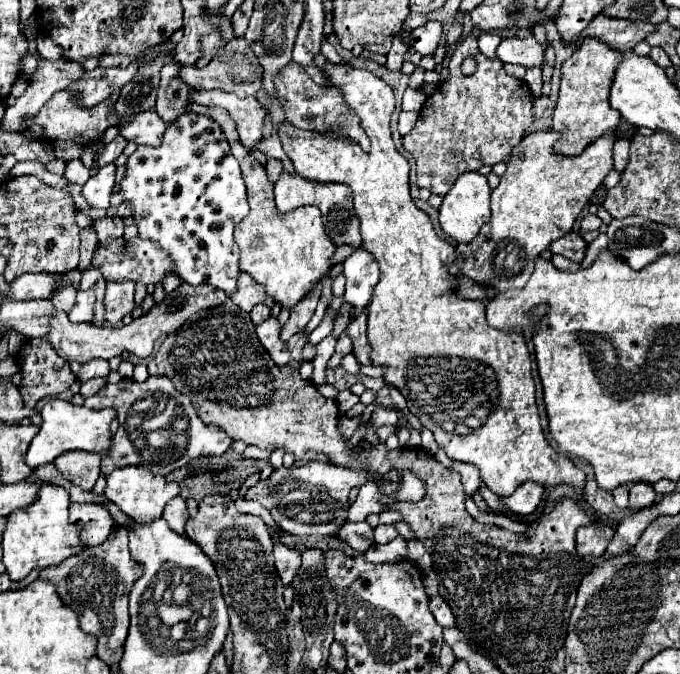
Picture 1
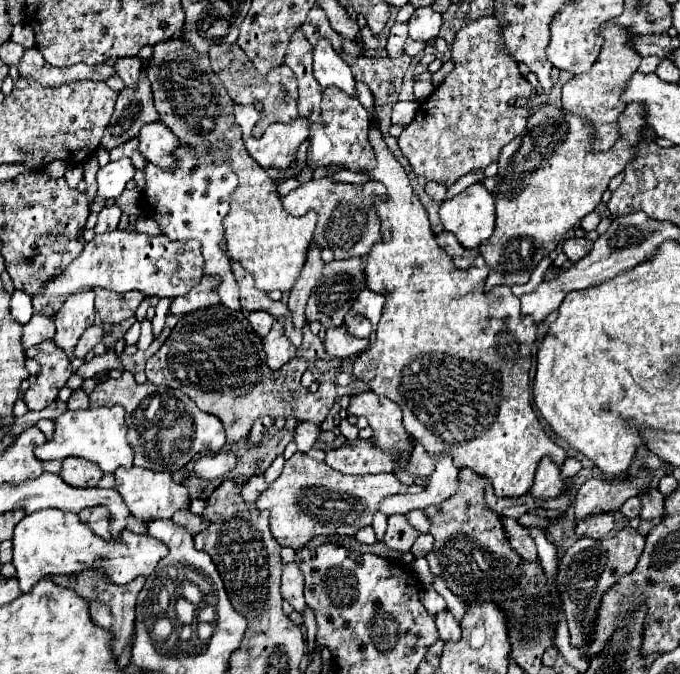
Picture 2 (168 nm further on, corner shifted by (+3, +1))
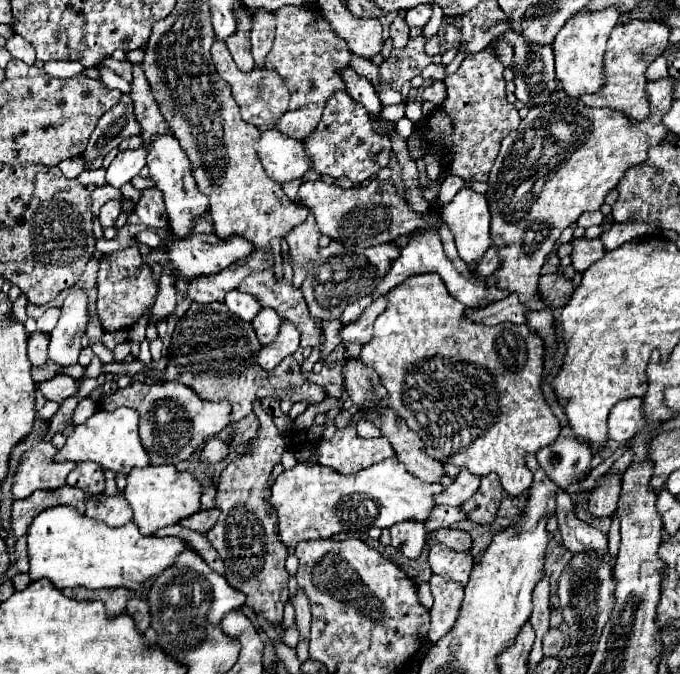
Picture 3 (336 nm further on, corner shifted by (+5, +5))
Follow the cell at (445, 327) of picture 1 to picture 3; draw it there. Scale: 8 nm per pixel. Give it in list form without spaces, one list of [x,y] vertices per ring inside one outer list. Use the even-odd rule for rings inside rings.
[[[411,276],[389,294],[387,310],[373,324],[373,338],[363,344],[363,364],[375,368],[383,386],[389,390],[391,408],[407,426],[417,432],[425,444],[425,452],[443,462],[465,466],[477,476],[489,472],[499,474],[503,490],[521,496],[533,482],[533,472],[525,466],[525,454],[537,452],[559,436],[559,420],[549,408],[541,392],[543,376],[543,342],[527,324],[485,326],[465,318],[465,306],[455,300],[441,276]]]

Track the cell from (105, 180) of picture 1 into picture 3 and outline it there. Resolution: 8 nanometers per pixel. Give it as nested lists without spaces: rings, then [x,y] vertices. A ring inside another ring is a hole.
[[[143,146],[137,150],[121,150],[107,168],[107,184],[111,184],[113,188],[121,188],[123,184],[127,184],[147,164],[145,158],[147,150]]]

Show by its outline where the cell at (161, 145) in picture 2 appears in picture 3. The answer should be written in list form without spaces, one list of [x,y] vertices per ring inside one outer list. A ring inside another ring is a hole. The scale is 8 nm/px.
[[[167,134],[167,136],[155,136],[151,146],[147,148],[147,168],[149,176],[157,182],[157,188],[163,192],[163,200],[169,212],[169,226],[171,232],[177,238],[189,238],[191,230],[195,228],[195,220],[203,218],[209,212],[209,200],[205,194],[197,190],[195,178],[191,174],[191,164],[187,160],[187,154],[179,146],[179,142]]]

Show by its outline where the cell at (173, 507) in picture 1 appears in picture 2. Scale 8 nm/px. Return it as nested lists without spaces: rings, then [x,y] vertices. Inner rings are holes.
[[[179,510],[177,514],[173,514],[173,518],[171,518],[175,524],[179,524],[179,526],[183,526],[187,532],[191,532],[191,534],[195,534],[195,532],[201,532],[201,530],[205,530],[207,526],[209,526],[209,522],[203,518],[203,516],[195,516],[193,512],[189,512],[189,510]]]

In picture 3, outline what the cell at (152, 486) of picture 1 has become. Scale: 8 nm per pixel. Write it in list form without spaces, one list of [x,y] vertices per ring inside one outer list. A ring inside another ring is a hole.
[[[147,466],[131,472],[127,476],[127,488],[123,496],[133,508],[135,524],[139,526],[143,536],[153,536],[159,528],[177,524],[179,520],[195,514],[201,510],[201,482],[189,472],[177,472],[175,466]]]

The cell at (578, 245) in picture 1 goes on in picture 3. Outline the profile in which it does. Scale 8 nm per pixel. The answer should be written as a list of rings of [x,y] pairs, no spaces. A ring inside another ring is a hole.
[[[579,238],[579,240],[573,240],[573,268],[577,272],[585,272],[591,264],[595,264],[597,260],[601,260],[605,256],[605,246],[599,238],[595,240],[585,240],[585,238]]]

